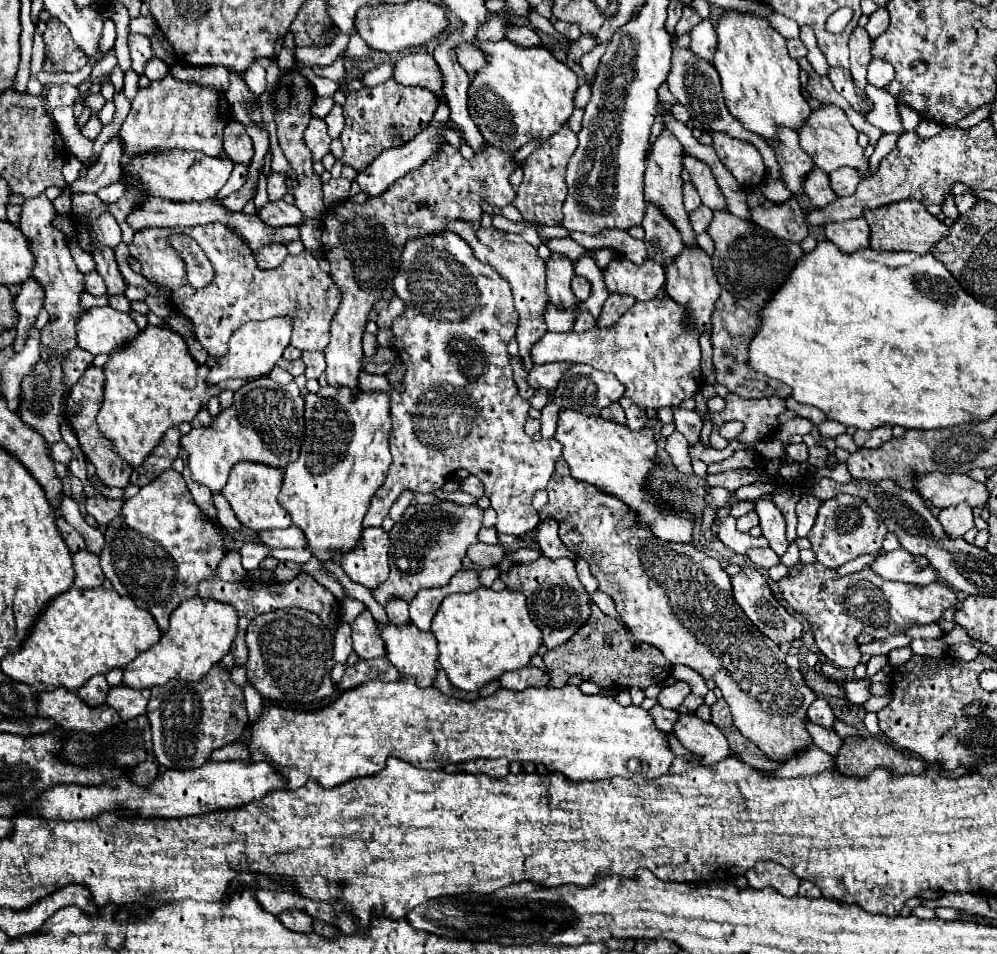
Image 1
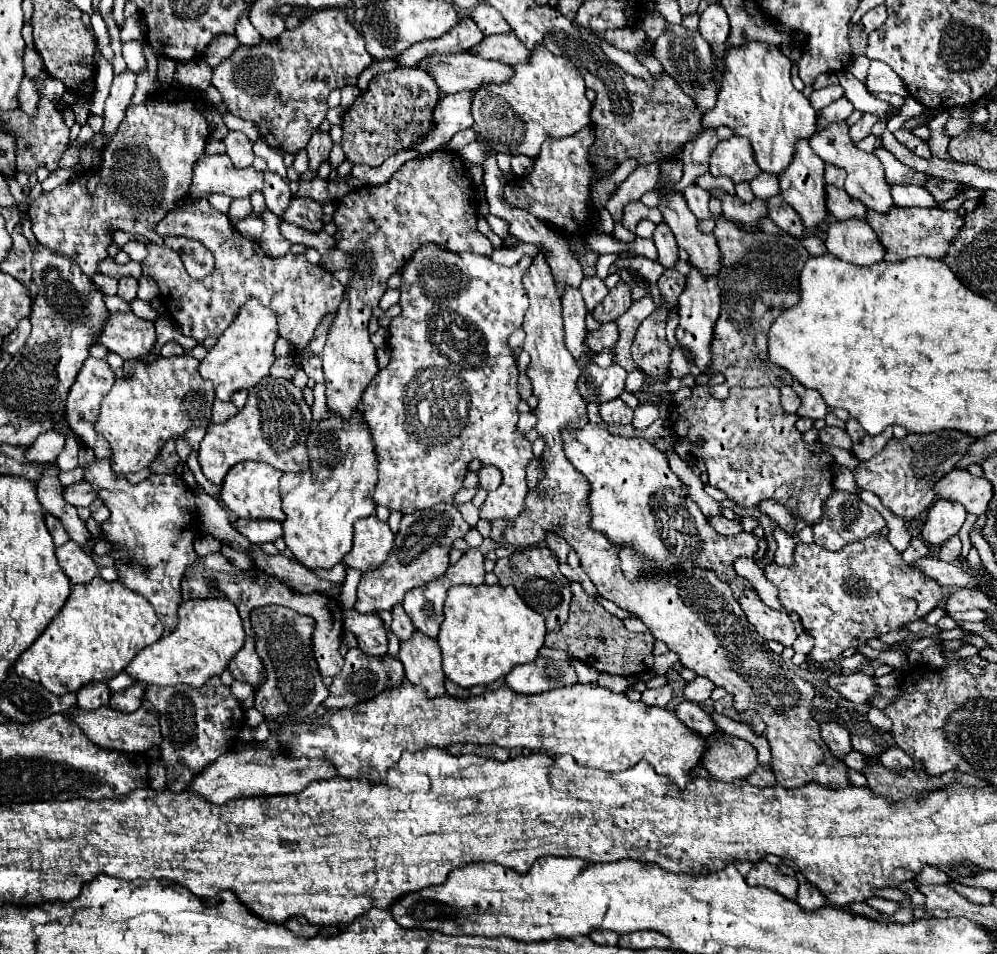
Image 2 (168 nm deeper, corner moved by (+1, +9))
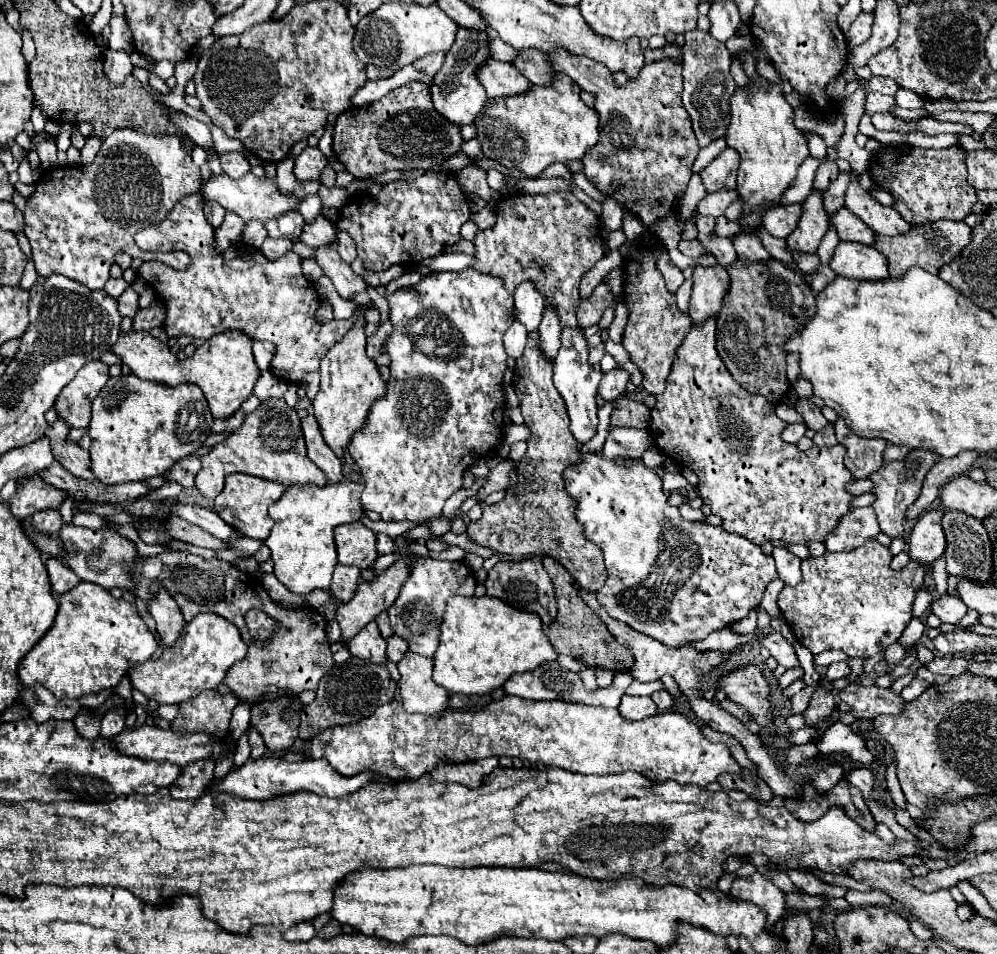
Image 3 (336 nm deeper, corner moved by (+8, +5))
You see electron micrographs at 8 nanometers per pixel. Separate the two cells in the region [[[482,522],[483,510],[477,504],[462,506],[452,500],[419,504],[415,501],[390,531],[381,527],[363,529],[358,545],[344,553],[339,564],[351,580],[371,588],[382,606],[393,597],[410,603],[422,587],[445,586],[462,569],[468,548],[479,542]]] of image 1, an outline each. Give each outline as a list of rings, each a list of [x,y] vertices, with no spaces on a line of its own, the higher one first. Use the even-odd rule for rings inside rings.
[[[440,500],[440,504],[419,504],[413,502],[406,508],[404,516],[389,531],[389,575],[381,586],[371,589],[376,601],[386,606],[390,598],[402,598],[410,603],[422,587],[445,586],[450,578],[462,569],[462,560],[468,548],[478,544],[478,531],[483,528],[483,510],[477,504],[462,506],[452,500]]]
[[[381,527],[363,529],[358,545],[344,553],[340,567],[354,582],[377,588],[388,579],[389,548],[389,531]]]

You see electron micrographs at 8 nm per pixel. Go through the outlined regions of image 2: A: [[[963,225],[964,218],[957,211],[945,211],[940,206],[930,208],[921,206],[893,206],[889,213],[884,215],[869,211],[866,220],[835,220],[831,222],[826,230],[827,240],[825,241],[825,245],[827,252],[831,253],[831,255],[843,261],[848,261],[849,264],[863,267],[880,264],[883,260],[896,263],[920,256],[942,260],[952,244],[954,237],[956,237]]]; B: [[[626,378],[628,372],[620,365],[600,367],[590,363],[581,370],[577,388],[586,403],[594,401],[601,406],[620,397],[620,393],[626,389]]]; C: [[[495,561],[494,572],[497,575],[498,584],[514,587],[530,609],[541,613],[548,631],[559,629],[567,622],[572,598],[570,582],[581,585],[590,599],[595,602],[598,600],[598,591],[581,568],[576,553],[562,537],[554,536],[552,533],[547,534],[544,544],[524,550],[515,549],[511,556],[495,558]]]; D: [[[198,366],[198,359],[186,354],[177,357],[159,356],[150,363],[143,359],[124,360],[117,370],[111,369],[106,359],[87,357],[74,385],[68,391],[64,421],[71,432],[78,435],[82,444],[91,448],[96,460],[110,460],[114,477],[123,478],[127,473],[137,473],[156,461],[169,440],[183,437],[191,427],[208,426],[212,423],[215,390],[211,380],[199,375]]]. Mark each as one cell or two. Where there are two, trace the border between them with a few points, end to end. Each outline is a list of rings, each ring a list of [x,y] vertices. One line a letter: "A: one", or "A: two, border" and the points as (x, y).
A: two, border (867, 219), (867, 223), (885, 249), (884, 259)
B: one
C: two, border (544, 544), (556, 558), (558, 570), (569, 582)
D: two, border (114, 370), (114, 380), (100, 403), (93, 424), (93, 428), (109, 447), (110, 459)

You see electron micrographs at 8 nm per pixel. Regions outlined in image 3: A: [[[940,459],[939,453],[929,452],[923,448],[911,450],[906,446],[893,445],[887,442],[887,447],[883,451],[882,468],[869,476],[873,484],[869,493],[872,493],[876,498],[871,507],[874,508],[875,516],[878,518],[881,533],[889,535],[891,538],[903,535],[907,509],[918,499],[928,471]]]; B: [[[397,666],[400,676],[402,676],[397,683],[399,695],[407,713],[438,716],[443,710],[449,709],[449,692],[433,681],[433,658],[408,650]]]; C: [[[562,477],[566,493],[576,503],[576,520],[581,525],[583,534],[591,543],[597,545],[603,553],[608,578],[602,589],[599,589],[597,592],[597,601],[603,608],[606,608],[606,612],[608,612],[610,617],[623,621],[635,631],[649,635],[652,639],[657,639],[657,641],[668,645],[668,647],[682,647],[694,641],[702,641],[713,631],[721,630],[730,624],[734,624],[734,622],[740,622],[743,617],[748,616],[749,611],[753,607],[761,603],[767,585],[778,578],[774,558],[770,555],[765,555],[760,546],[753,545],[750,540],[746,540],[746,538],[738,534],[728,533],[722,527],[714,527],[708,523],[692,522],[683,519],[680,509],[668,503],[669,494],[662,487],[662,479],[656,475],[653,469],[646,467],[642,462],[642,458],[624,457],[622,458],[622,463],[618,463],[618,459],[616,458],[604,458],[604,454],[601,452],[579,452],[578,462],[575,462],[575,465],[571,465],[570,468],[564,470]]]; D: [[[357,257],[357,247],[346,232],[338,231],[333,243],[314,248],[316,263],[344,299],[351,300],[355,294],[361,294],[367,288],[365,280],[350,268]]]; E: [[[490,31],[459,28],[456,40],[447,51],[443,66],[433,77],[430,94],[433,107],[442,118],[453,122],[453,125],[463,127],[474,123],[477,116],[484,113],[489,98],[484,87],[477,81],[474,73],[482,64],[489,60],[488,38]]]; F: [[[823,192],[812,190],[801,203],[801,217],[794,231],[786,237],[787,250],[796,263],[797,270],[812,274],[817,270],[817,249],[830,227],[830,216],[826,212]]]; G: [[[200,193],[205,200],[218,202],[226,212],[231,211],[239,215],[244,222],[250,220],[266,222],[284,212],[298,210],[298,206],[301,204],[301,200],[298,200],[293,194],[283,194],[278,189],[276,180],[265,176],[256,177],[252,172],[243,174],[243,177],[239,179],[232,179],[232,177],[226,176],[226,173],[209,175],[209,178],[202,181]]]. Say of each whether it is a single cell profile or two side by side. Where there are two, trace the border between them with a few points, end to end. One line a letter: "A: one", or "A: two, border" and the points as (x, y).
A: two, border (910, 449), (904, 458), (884, 461)
B: one
C: one
D: two, border (337, 237), (339, 255), (349, 264)
E: one
F: two, border (787, 248), (802, 251), (816, 254)
G: one

